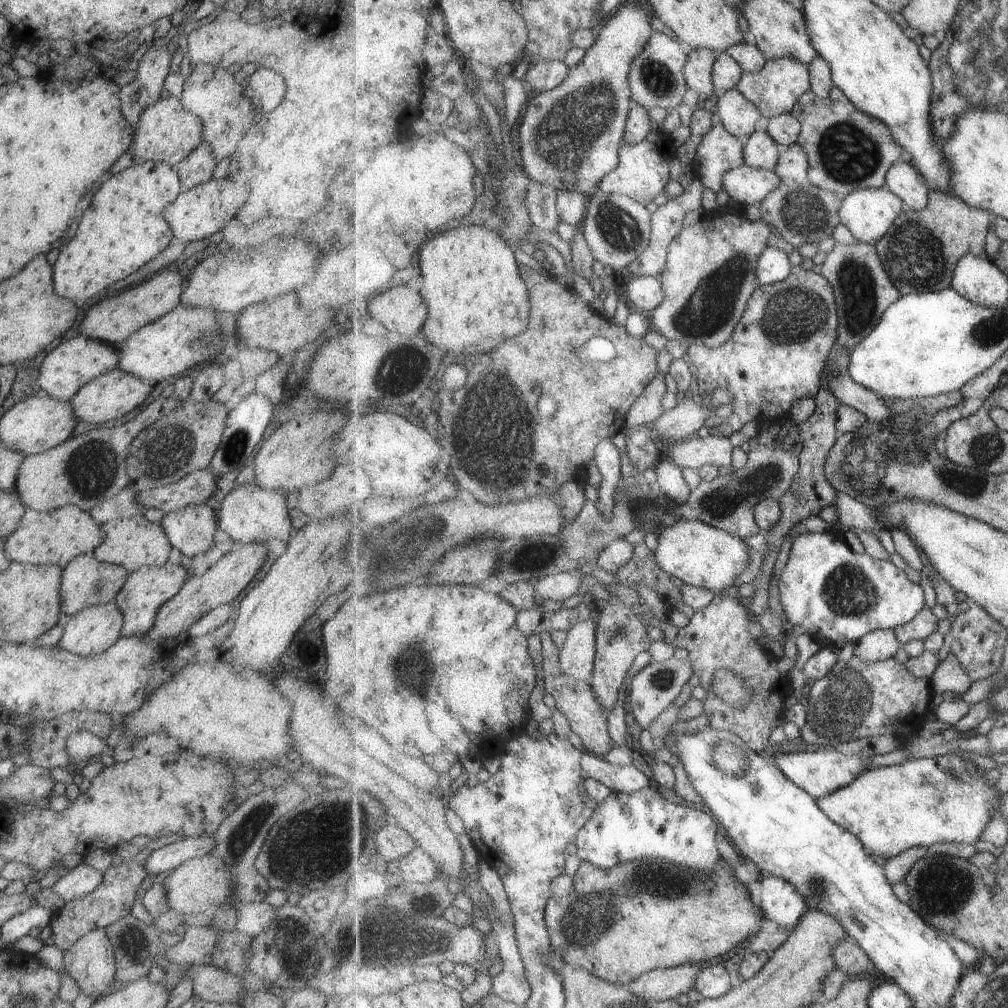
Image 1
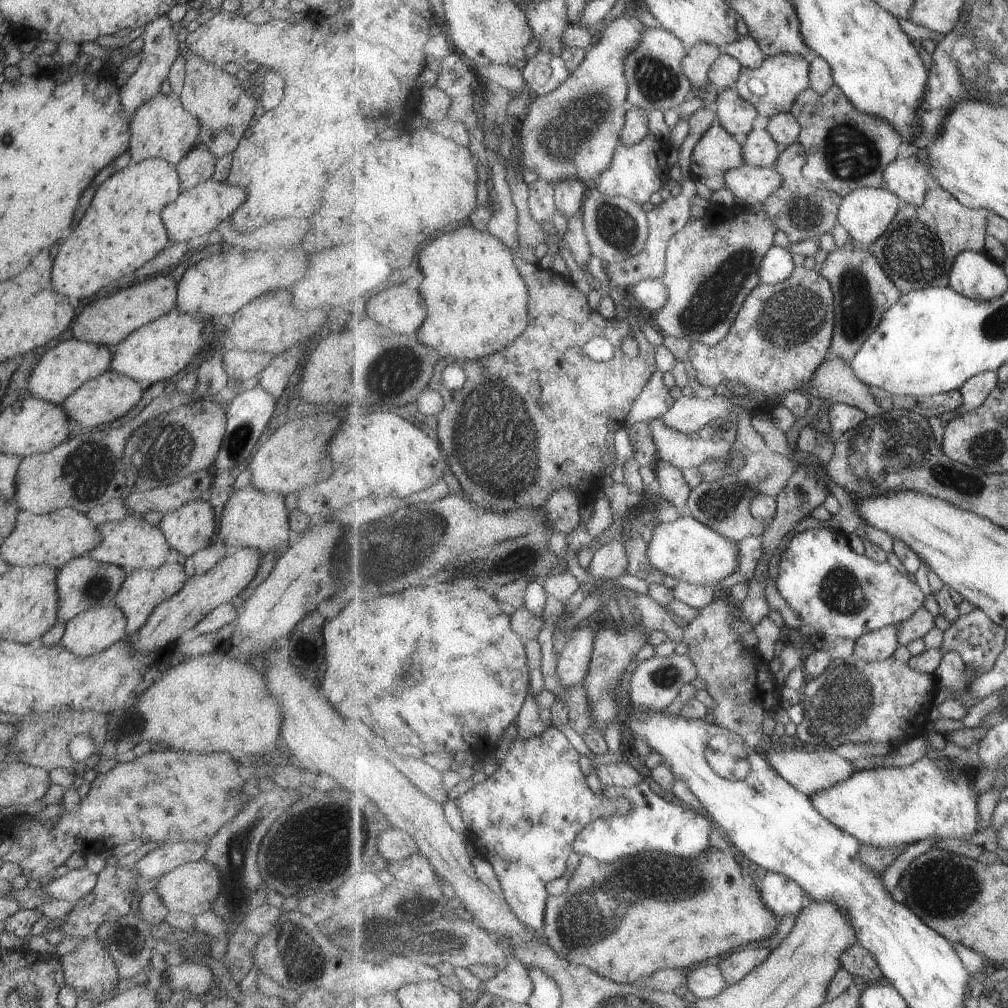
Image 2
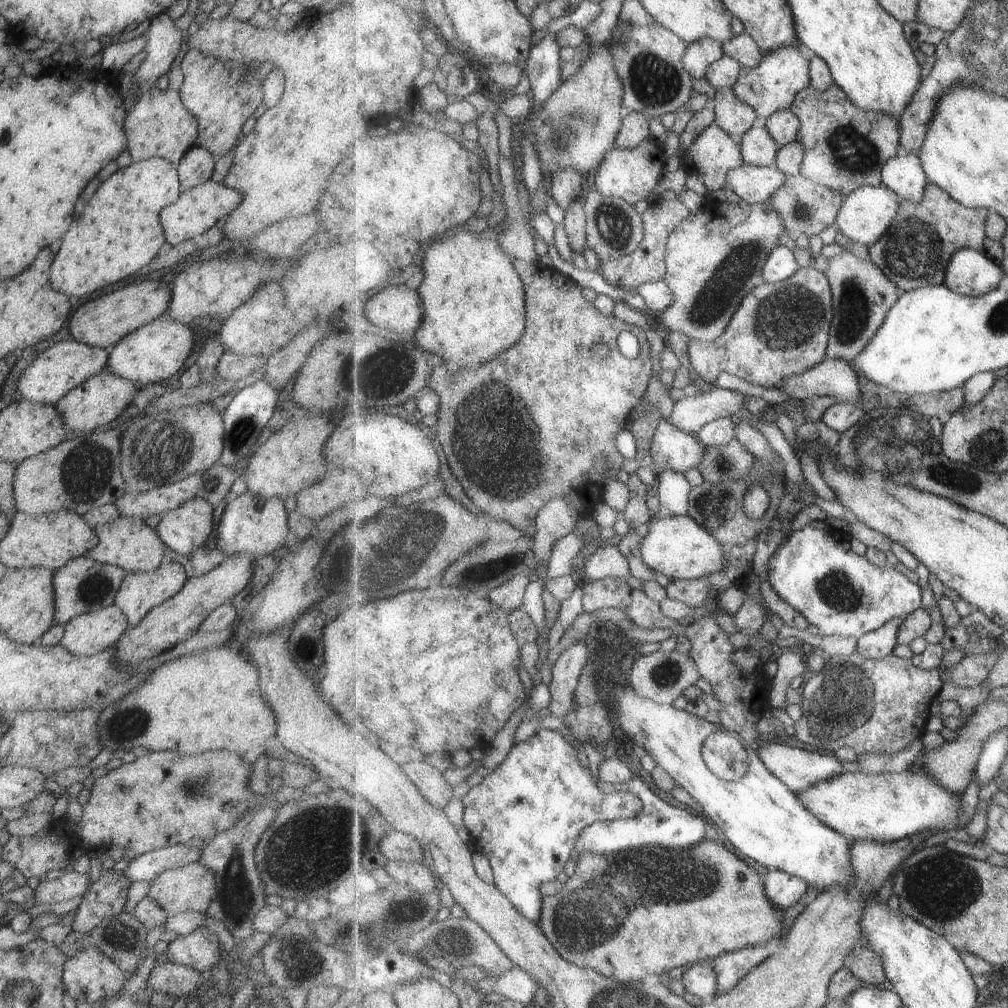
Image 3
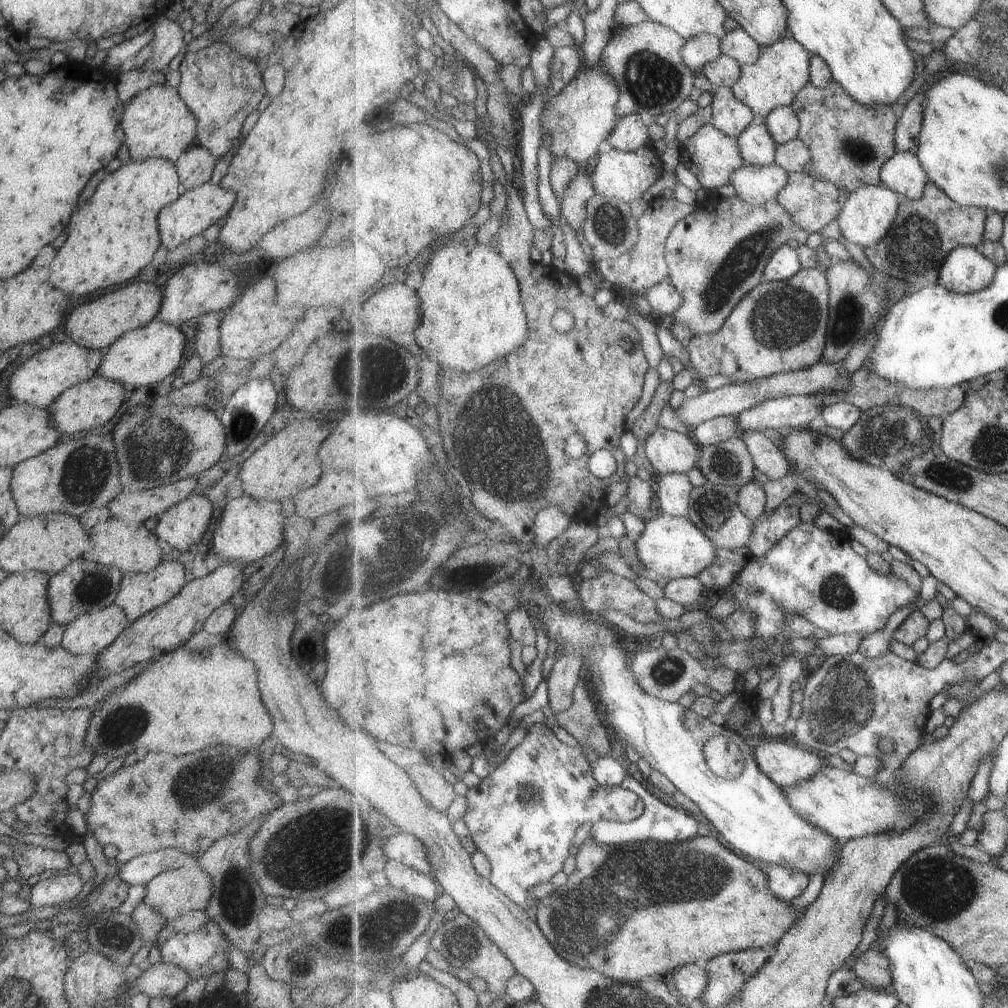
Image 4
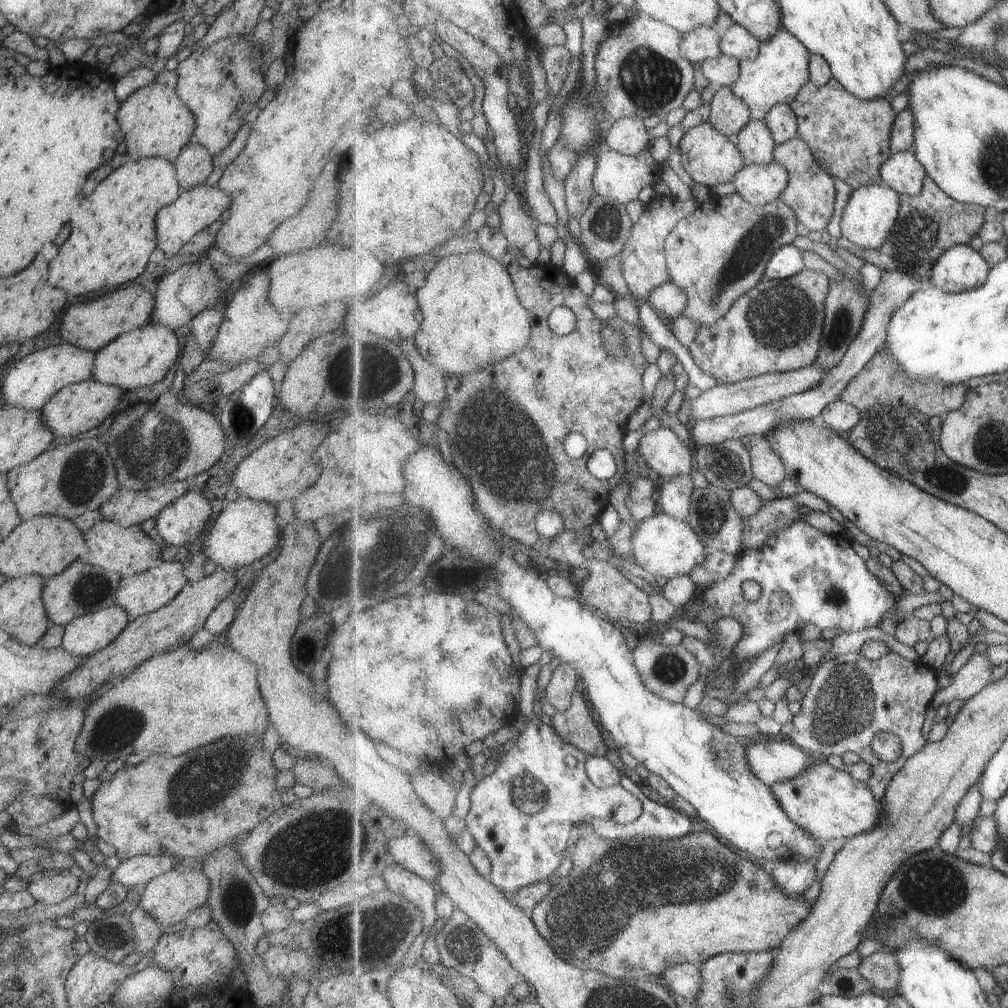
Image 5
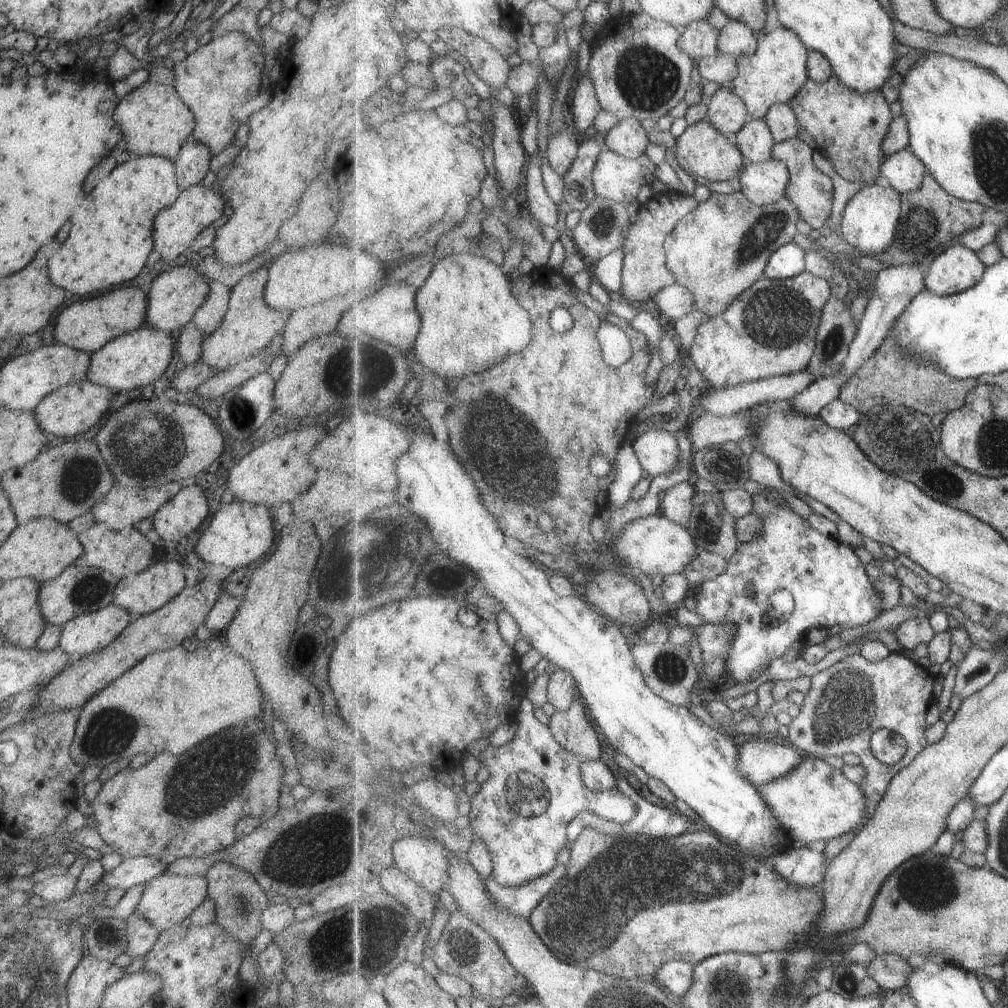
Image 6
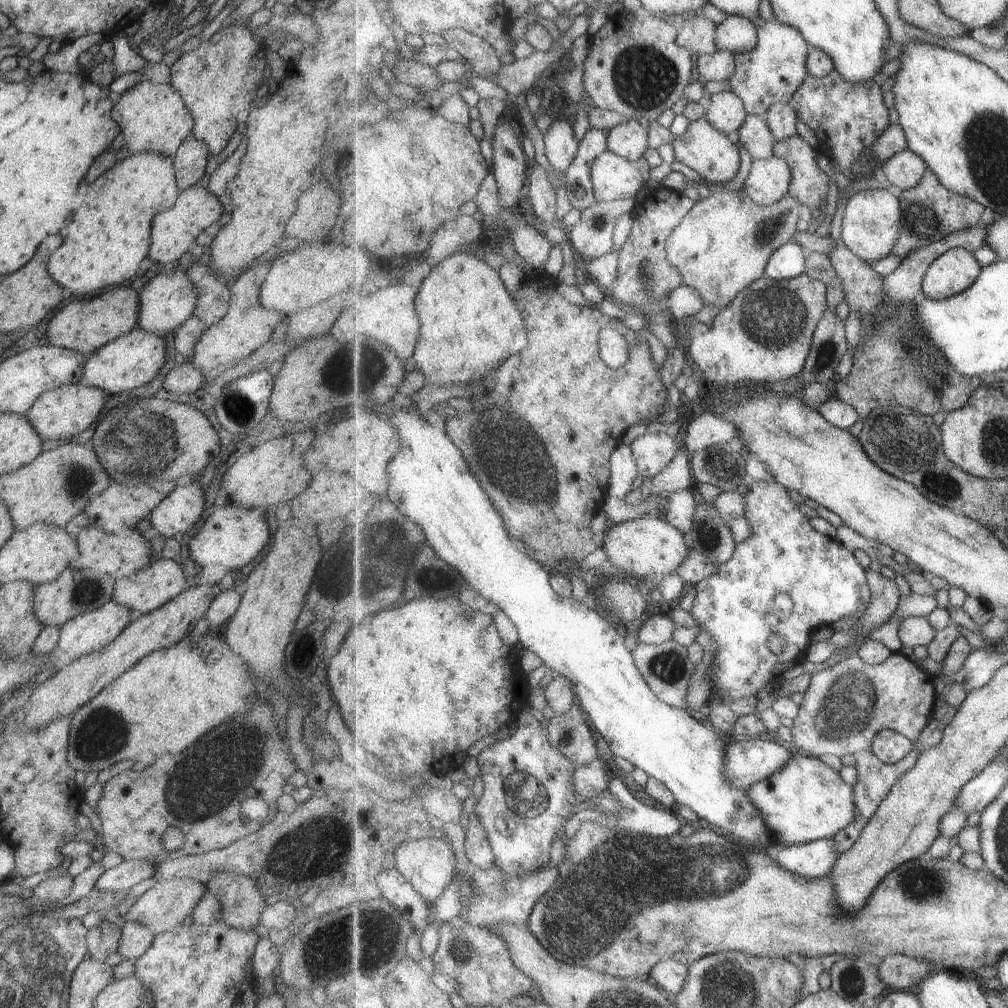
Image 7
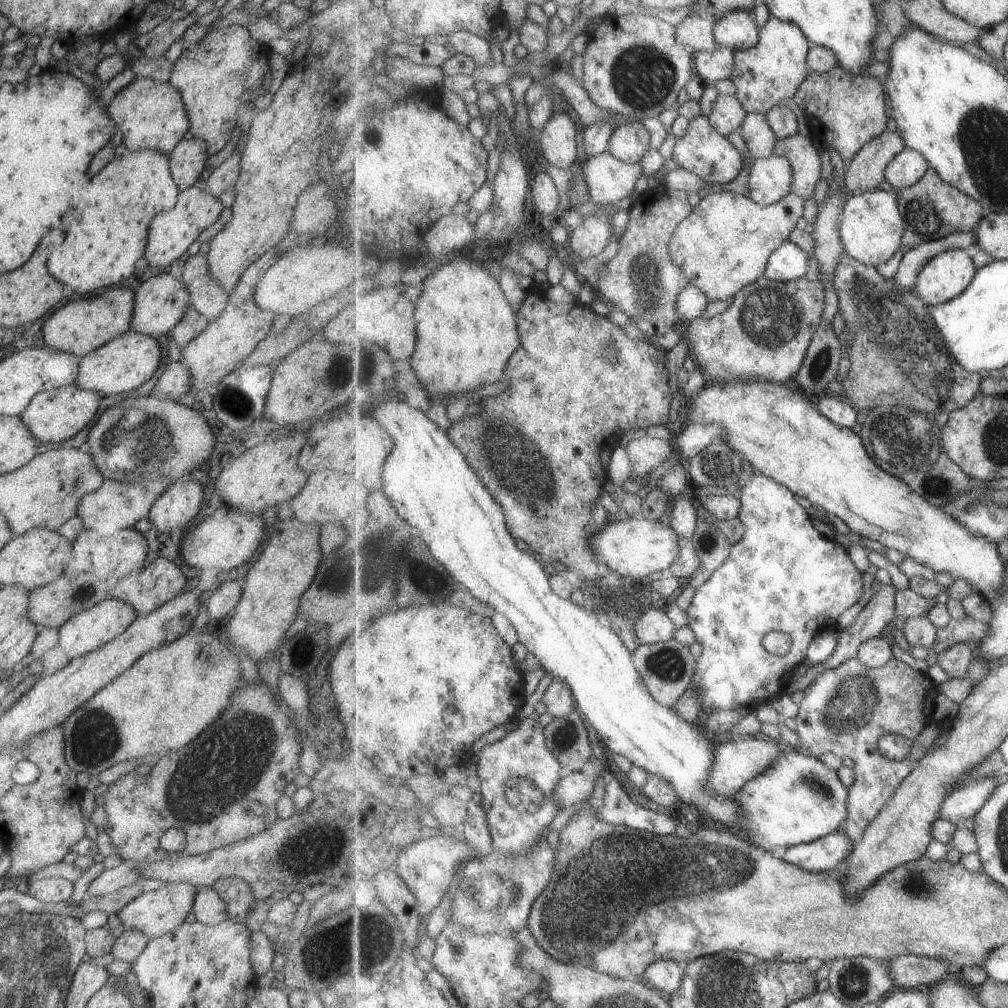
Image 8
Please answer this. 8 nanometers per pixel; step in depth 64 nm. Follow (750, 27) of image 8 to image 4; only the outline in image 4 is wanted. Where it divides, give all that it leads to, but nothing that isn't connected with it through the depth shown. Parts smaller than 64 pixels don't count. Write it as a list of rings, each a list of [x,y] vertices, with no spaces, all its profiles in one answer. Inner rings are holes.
[[[739,25],[723,39],[723,54],[743,64],[756,64],[762,56],[763,46],[746,28]]]

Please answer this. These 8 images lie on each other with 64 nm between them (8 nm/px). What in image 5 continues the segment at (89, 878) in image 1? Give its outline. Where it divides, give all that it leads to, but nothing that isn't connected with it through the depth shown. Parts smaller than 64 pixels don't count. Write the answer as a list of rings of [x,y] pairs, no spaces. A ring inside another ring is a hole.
[[[48,872],[41,880],[30,883],[27,890],[35,902],[56,904],[70,898],[80,884],[80,879],[70,873]]]

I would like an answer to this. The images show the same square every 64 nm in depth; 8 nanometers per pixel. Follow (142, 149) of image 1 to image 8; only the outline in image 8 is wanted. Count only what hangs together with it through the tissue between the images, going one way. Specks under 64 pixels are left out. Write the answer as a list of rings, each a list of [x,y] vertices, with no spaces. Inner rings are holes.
[[[137,77],[114,94],[107,104],[107,111],[116,130],[122,132],[128,151],[152,149],[168,155],[176,144],[189,135],[190,120],[182,95],[169,82]]]

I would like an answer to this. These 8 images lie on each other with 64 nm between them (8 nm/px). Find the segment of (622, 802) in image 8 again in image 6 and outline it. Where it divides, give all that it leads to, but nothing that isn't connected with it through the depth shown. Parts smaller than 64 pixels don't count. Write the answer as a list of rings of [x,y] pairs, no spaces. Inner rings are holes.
[[[622,778],[618,782],[618,788],[626,794],[626,796],[630,796],[638,806],[640,806],[640,812],[638,812],[638,816],[634,818],[634,820],[630,820],[630,822],[626,822],[626,824],[622,824],[618,821],[611,821],[606,819],[604,816],[596,814],[596,812],[590,812],[590,810],[586,812],[582,812],[579,816],[581,816],[583,820],[583,824],[585,826],[593,825],[600,832],[604,832],[610,834],[610,836],[628,836],[628,834],[638,834],[638,836],[654,836],[654,838],[668,838],[668,836],[682,836],[682,834],[686,834],[688,830],[690,830],[690,818],[688,815],[684,816],[684,812],[679,810],[678,812],[674,812],[674,810],[670,810],[670,808],[662,808],[662,806],[656,806],[656,804],[652,804],[650,800],[646,800],[640,791],[634,788],[634,784],[628,780],[628,778]]]

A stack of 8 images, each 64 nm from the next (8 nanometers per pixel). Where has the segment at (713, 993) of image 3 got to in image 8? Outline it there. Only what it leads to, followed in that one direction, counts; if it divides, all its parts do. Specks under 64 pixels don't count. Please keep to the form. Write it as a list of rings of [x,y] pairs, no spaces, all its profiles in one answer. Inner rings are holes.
[[[676,959],[658,960],[648,967],[644,979],[650,981],[658,989],[673,995],[682,986],[686,976],[686,963]]]

